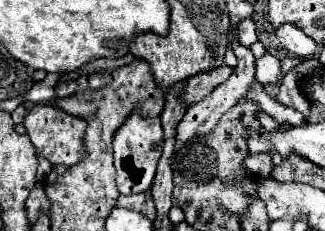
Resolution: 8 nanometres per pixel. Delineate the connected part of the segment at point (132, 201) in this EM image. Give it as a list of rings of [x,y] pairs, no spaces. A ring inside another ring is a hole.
[[[137,193],[137,195],[119,195],[117,207],[127,207],[127,209],[141,211],[145,199],[147,199],[147,193]]]

